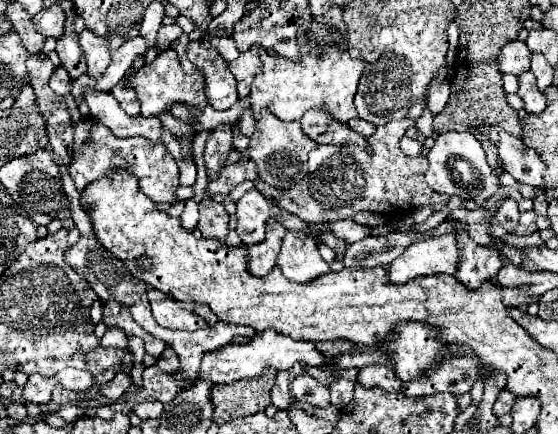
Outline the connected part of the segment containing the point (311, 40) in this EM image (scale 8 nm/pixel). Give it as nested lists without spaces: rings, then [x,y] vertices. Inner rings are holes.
[[[311,21],[311,29],[307,37],[299,37],[301,59],[289,61],[275,53],[259,51],[261,69],[251,85],[251,109],[253,115],[261,109],[269,109],[281,121],[299,121],[305,111],[321,109],[327,111],[333,119],[347,123],[357,117],[353,97],[357,93],[357,83],[365,63],[361,59],[353,59],[349,53],[339,51],[339,35],[329,31],[317,21]]]

